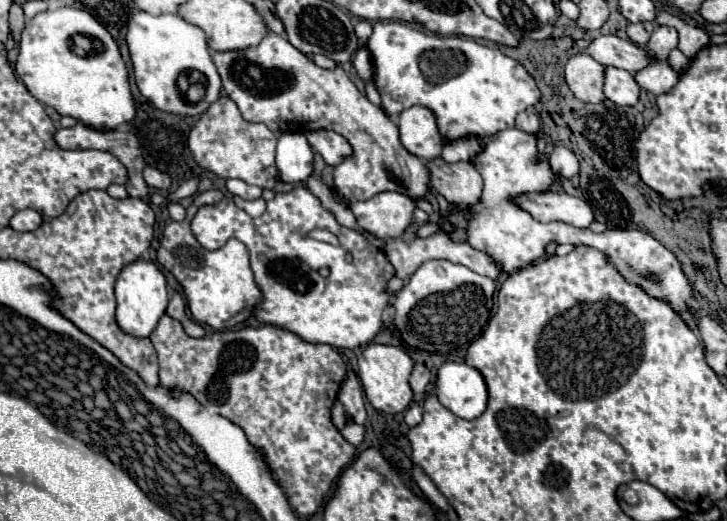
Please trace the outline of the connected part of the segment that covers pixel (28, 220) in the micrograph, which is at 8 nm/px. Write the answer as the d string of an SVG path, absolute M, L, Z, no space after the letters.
M26 209L26 211L18 211L12 219L10 219L10 227L16 231L34 231L38 229L42 223L42 217L34 211L34 209Z

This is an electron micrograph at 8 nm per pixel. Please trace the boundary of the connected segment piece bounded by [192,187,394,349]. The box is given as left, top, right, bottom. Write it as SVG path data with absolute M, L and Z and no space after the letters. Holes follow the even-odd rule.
M294 187L288 193L276 193L276 197L268 201L266 211L260 217L250 217L246 211L238 209L230 197L224 197L214 207L198 209L196 217L192 219L192 233L204 249L218 249L230 237L246 245L250 253L250 269L254 273L254 281L262 291L260 303L256 303L252 309L258 321L292 331L308 343L324 343L336 349L356 349L360 345L366 345L380 331L380 317L390 301L390 295L386 293L386 283L392 279L394 267L390 267L382 251L376 249L362 233L342 227L336 217L326 211L308 189ZM312 229L328 229L338 237L340 243L328 245L306 237L306 233L310 233ZM348 253L352 255L352 261L346 261Z

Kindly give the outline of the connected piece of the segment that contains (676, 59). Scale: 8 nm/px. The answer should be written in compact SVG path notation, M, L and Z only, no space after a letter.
M674 49L670 55L668 55L668 65L674 69L674 71L678 71L678 73L684 73L690 65L692 65L692 59L688 59L680 49Z

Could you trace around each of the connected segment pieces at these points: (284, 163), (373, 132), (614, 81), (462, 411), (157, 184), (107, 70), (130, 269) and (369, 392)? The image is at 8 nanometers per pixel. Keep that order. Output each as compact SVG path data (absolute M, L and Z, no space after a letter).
M282 133L278 137L276 167L284 183L300 183L312 173L314 153L302 133Z
M266 33L256 47L214 53L212 59L222 77L224 93L238 105L246 121L266 123L280 131L330 129L350 143L352 155L334 167L334 189L344 203L366 201L384 191L396 191L418 201L430 191L426 161L402 147L398 127L358 91L342 67L330 71L314 65L308 55L290 47L278 33Z
M608 67L604 95L616 105L636 105L640 99L640 87L628 71Z
M444 363L436 375L438 401L462 419L476 419L486 409L486 383L466 363Z
M154 167L144 169L144 181L148 183L148 187L154 187L154 189L170 187L170 179L166 179L166 175L162 175L162 171L154 171Z
M60 7L28 19L22 29L14 73L40 103L88 127L114 129L134 119L134 99L120 49L88 11Z
M136 261L122 269L122 273L116 279L116 323L118 327L132 337L150 337L150 333L156 329L158 319L166 311L168 305L168 291L166 291L166 279L162 271L152 261Z
M368 345L358 357L358 377L362 381L366 399L376 411L382 413L402 413L412 403L412 389L408 385L408 377L412 373L414 361L408 357L404 349L392 345Z

